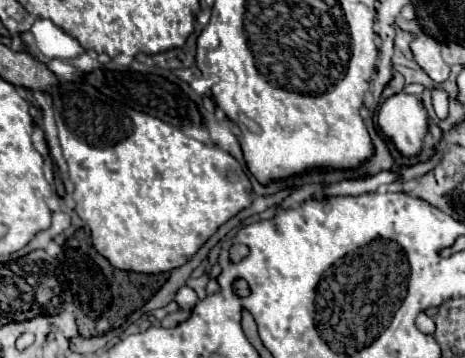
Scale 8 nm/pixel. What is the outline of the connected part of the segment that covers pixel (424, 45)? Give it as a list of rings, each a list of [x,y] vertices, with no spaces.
[[[421,33],[413,39],[411,51],[415,57],[415,63],[435,81],[443,83],[449,77],[449,65],[441,57],[441,43],[437,43],[433,37]]]

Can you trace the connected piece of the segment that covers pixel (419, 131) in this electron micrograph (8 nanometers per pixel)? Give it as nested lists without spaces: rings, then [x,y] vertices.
[[[407,95],[389,97],[377,115],[377,125],[403,157],[415,157],[427,135],[427,111],[423,103],[407,103]]]

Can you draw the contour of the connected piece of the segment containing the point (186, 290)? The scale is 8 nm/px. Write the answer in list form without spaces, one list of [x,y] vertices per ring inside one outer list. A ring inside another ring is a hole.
[[[183,286],[175,295],[175,301],[184,310],[191,310],[199,301],[197,294],[188,286]]]

